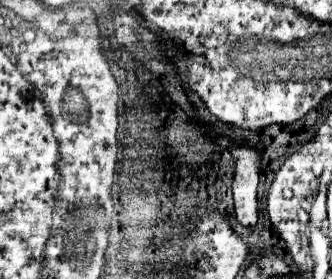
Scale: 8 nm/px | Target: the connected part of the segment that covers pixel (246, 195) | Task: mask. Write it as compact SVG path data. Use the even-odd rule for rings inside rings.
M230 143L226 147L232 149L234 159L236 159L236 175L234 175L234 185L232 185L232 193L234 193L234 215L236 215L236 219L244 227L254 227L256 221L258 221L256 187L258 187L258 161L260 161L260 155L254 149L250 149L250 147L232 147Z

